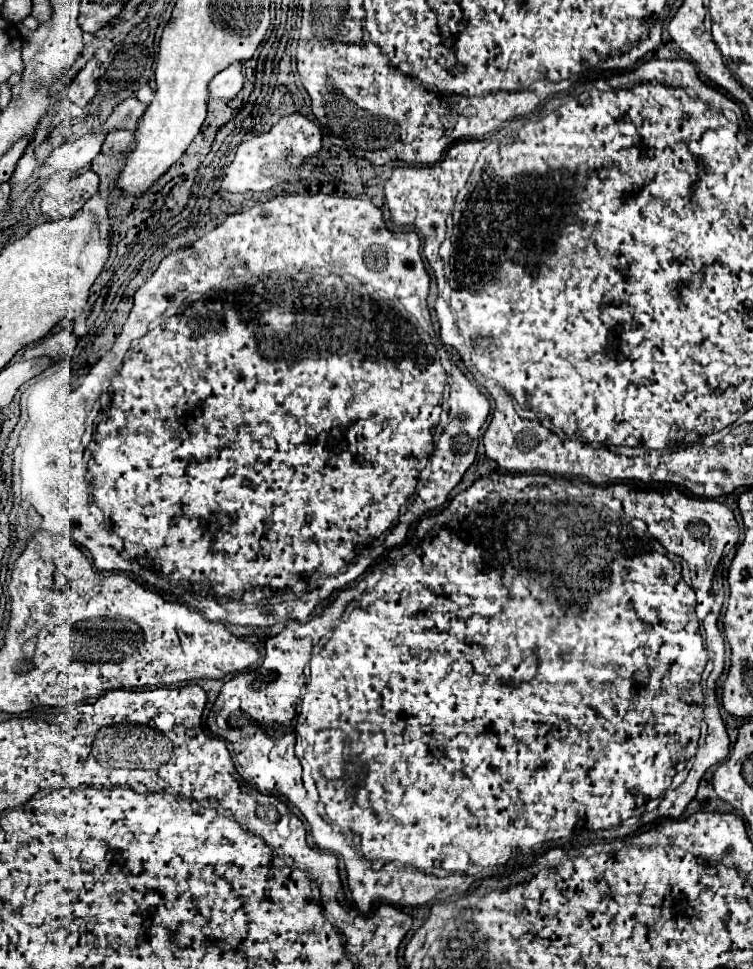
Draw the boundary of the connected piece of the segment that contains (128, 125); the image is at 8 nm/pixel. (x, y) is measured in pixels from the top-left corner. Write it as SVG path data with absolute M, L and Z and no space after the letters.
M130 97L130 99L122 101L112 111L112 115L102 125L102 129L106 129L106 131L112 131L112 129L136 129L136 123L142 119L144 111L146 111L146 103L138 101L136 97Z

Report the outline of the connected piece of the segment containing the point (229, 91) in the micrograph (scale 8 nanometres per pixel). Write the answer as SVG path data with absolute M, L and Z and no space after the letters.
M232 63L210 81L210 97L234 99L244 85L244 63Z

